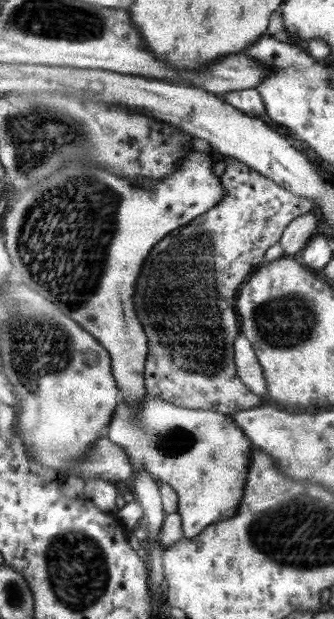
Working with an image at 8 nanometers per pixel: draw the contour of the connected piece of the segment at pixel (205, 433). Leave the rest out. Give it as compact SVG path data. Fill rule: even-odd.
M147 393L138 408L121 399L113 410L104 436L126 451L135 472L147 470L160 485L170 485L177 492L183 537L197 537L205 526L237 513L249 473L250 449L254 446L245 432L237 427L231 415L209 409L179 407Z

